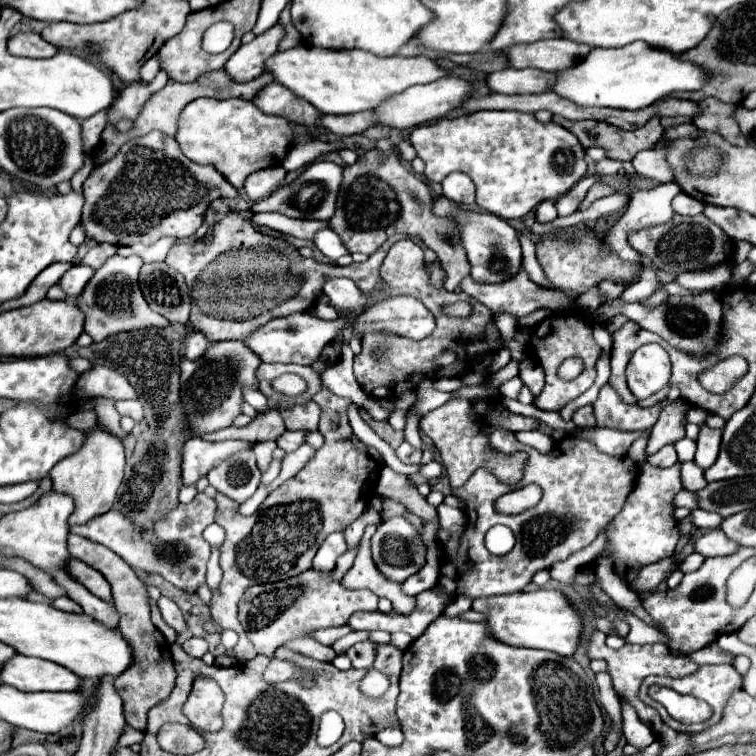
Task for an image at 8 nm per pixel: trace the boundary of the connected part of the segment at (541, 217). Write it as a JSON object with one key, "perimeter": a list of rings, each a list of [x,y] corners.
{"perimeter":[[[541,202],[535,210],[535,220],[541,222],[541,224],[551,224],[553,220],[557,218],[557,210],[555,210],[555,204],[553,202]]]}

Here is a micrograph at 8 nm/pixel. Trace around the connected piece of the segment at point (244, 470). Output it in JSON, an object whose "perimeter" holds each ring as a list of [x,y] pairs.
{"perimeter":[[[249,450],[249,452],[239,452],[237,456],[231,456],[229,460],[213,468],[207,474],[207,478],[217,492],[241,504],[247,498],[251,498],[259,488],[261,470],[255,462],[255,454]]]}

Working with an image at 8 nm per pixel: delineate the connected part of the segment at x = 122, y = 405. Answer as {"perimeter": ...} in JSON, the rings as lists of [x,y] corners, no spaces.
{"perimeter":[[[125,400],[125,402],[117,402],[117,410],[123,416],[131,416],[135,422],[139,422],[143,418],[143,404],[139,400]]]}

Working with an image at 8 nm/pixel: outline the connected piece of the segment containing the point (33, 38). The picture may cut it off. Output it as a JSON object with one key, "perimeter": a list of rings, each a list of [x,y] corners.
{"perimeter":[[[35,32],[15,34],[7,42],[7,50],[13,56],[25,56],[25,58],[51,58],[59,52],[59,48],[55,48]]]}

